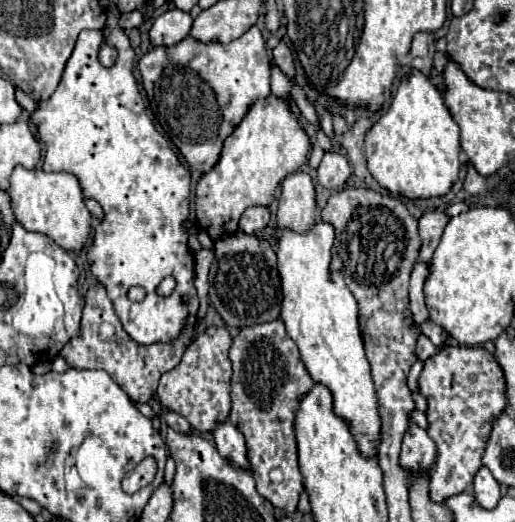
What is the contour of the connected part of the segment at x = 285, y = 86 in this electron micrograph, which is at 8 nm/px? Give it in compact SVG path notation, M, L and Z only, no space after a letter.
M270 63L270 71L272 71L272 93L278 95L278 97L288 95L290 93L290 83L288 83L286 75L274 63Z

